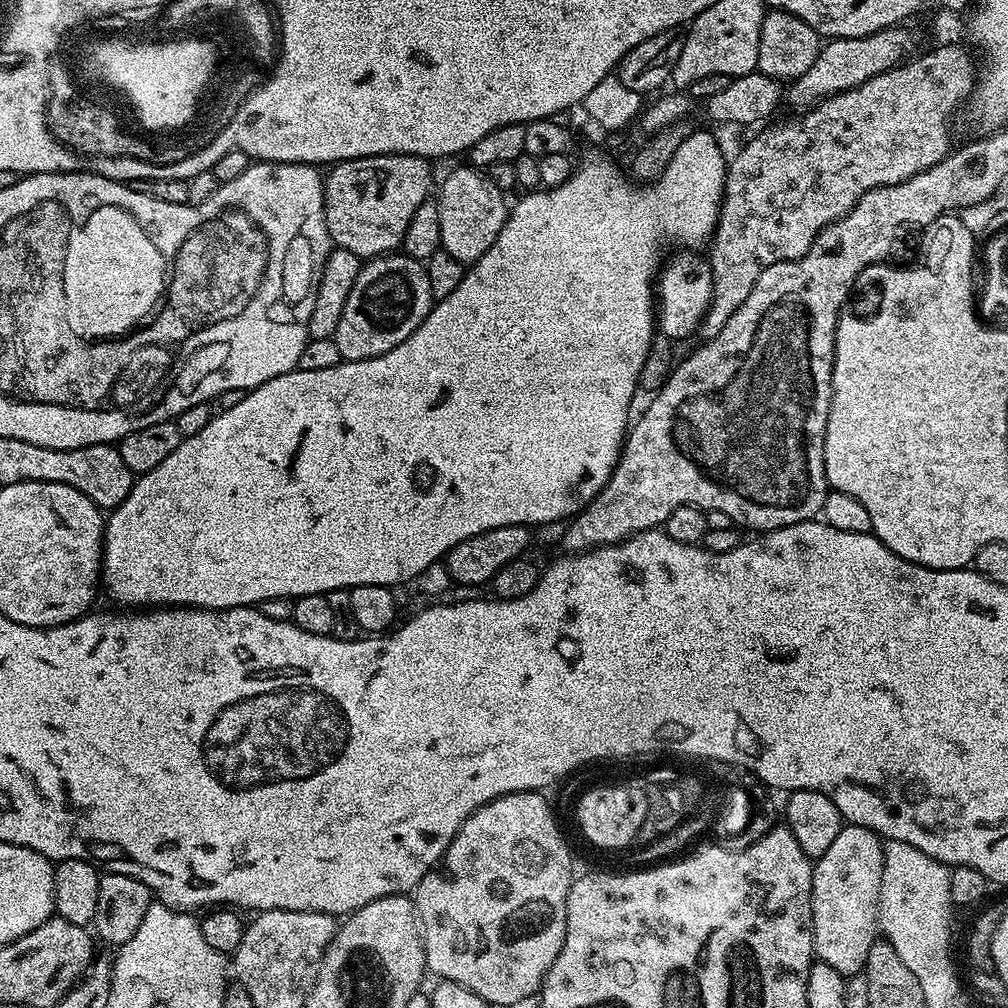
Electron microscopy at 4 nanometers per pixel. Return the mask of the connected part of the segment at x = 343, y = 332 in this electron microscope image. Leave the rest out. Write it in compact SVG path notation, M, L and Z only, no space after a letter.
M389 254L361 263L346 306L342 306L342 318L338 318L334 337L341 361L365 360L394 350L394 346L406 342L418 330L433 303L430 278L426 278L421 261L403 254Z

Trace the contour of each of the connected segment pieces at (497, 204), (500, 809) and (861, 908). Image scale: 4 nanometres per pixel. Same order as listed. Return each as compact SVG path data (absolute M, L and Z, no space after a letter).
M463 166L450 173L442 184L437 204L441 249L463 264L471 264L494 244L508 216L505 193L479 169Z
M539 791L512 792L508 796L500 796L484 804L458 830L458 834L450 842L448 851L444 854L442 869L433 870L420 879L420 885L414 889L416 917L420 919L420 930L424 942L424 962L429 973L432 972L440 980L449 980L455 984L466 986L474 994L478 994L490 1006L496 1004L516 1004L527 996L535 997L544 983L544 976L550 970L554 958L562 950L562 942L566 938L566 898L574 879L572 872L572 852L560 833L556 816L548 805L548 800Z
M845 823L826 854L815 857L812 866L812 946L816 960L834 966L845 978L863 973L870 946L878 942L880 891L885 841L868 828Z

